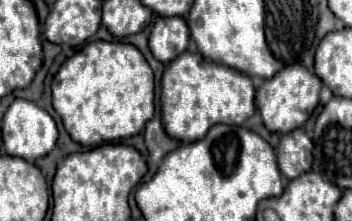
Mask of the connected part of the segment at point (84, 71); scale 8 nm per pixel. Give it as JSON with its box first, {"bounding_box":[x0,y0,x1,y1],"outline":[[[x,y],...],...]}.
{"bounding_box":[53,41,153,147],"outline":[[[91,41],[69,57],[57,75],[53,77],[53,107],[61,115],[63,125],[73,141],[85,147],[97,147],[109,141],[127,139],[145,129],[145,123],[153,117],[153,69],[145,61],[143,53],[131,43]]]}

